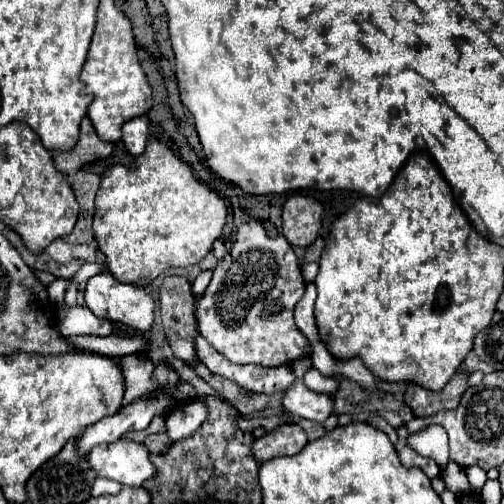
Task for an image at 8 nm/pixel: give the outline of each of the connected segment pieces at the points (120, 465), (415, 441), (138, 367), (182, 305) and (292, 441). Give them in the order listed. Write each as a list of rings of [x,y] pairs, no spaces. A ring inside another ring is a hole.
[[[118,439],[112,445],[94,447],[86,459],[98,477],[114,479],[124,487],[140,487],[154,475],[154,465],[148,455],[144,445]]]
[[[428,425],[424,431],[408,435],[406,445],[410,445],[422,457],[434,459],[440,467],[446,467],[448,463],[448,435],[444,427]]]
[[[126,355],[120,357],[120,367],[126,379],[124,405],[132,403],[136,397],[144,397],[152,387],[152,361],[146,355]]]
[[[166,277],[160,287],[160,313],[164,333],[178,359],[196,361],[196,303],[192,283],[186,277]]]
[[[284,423],[278,429],[262,435],[254,441],[254,457],[262,463],[278,455],[296,455],[308,443],[306,431],[296,423]]]

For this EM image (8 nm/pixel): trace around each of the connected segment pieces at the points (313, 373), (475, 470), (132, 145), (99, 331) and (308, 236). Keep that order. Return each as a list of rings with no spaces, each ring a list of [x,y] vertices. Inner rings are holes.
[[[310,367],[306,373],[304,373],[304,385],[316,393],[330,393],[334,395],[338,391],[338,381],[332,379],[332,377],[324,377],[318,369]]]
[[[468,467],[466,469],[466,475],[468,475],[468,481],[470,481],[470,485],[474,485],[474,487],[482,487],[484,483],[486,483],[486,471],[482,471],[480,467]]]
[[[138,117],[130,119],[130,123],[122,125],[122,143],[132,155],[140,155],[144,151],[148,139],[148,119]]]
[[[62,307],[56,315],[58,331],[64,337],[70,335],[100,335],[106,337],[112,333],[112,323],[108,319],[96,317],[86,307]]]
[[[292,195],[282,209],[284,237],[298,247],[308,247],[314,243],[318,229],[322,225],[322,205],[320,201],[306,195]]]

